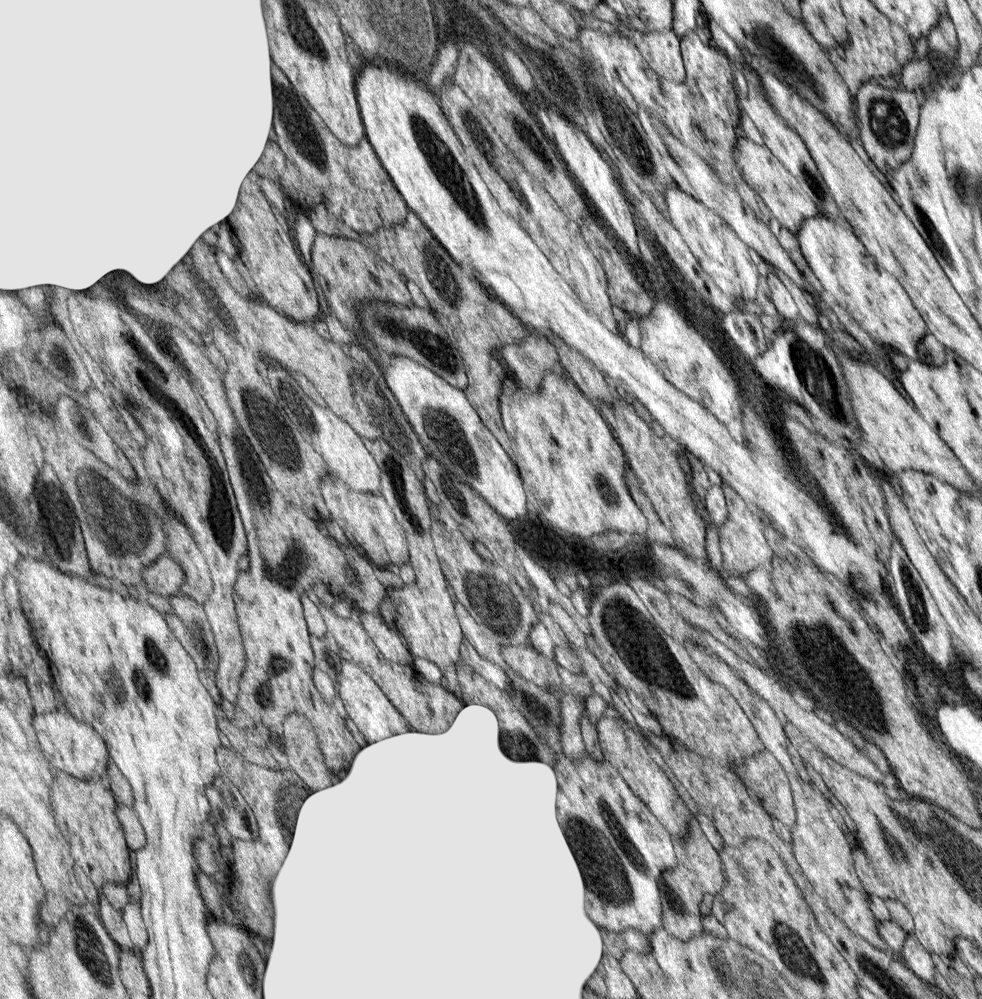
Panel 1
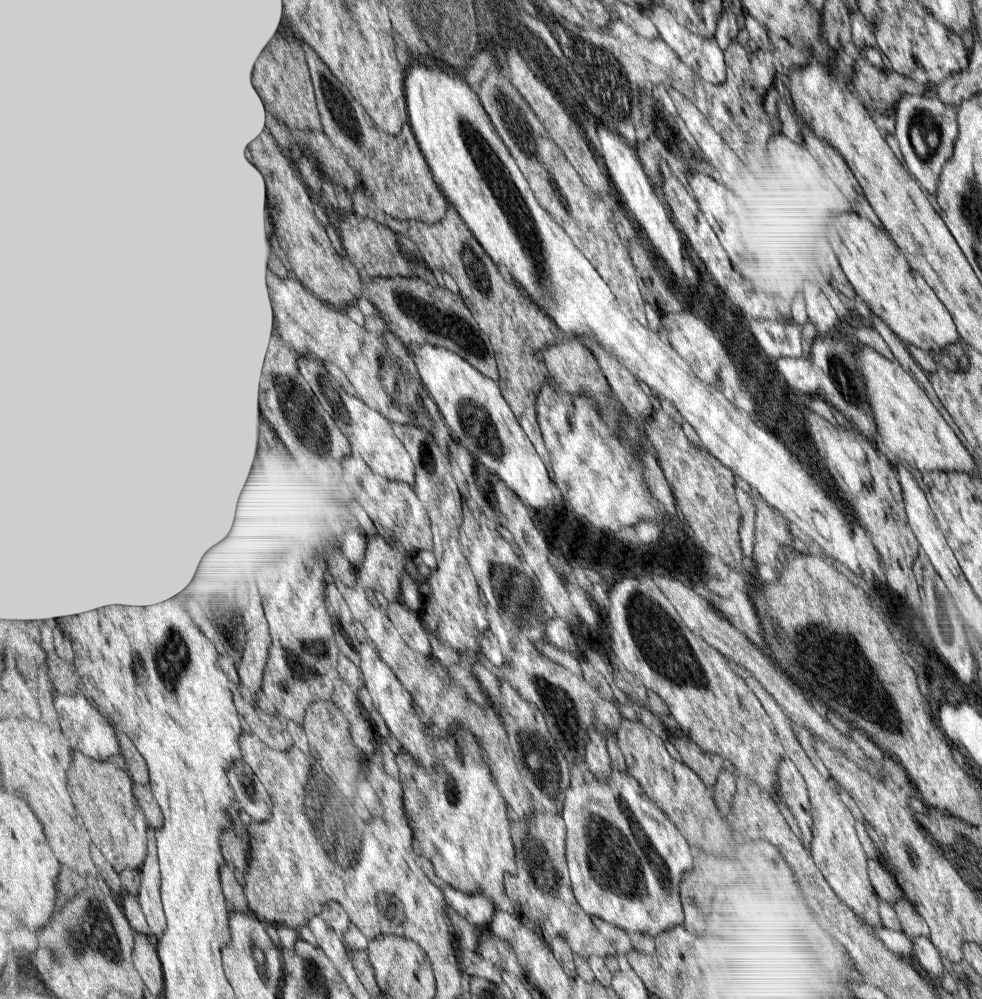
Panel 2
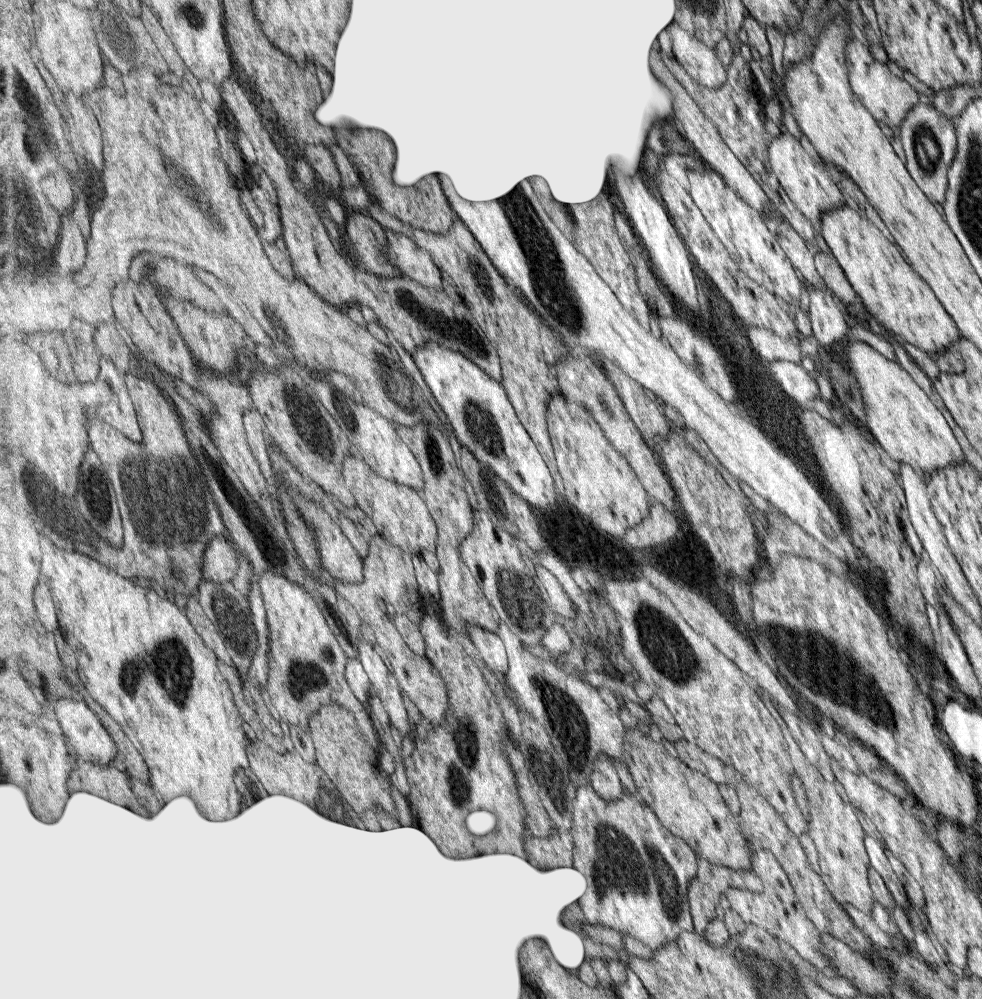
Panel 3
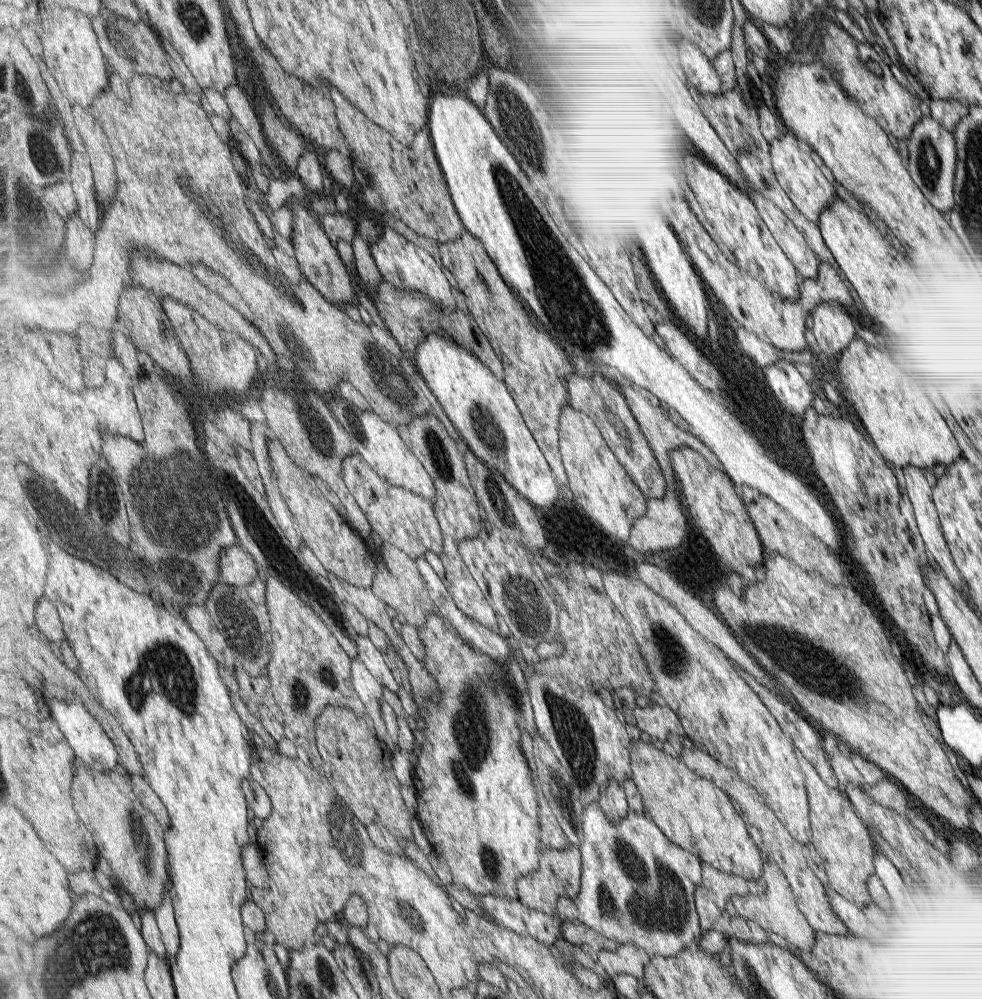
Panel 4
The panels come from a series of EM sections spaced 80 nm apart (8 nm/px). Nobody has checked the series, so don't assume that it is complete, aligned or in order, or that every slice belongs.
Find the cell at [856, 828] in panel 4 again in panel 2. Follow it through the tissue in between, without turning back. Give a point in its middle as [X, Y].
[836, 851]

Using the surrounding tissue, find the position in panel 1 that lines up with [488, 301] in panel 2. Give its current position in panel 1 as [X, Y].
[459, 314]

